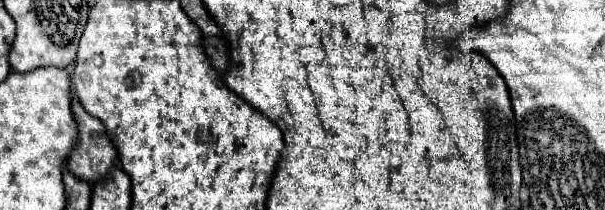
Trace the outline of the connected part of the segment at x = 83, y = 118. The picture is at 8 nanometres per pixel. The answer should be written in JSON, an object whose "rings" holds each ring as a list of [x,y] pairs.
{"rings":[[[73,96],[73,116],[77,120],[77,144],[67,156],[67,168],[81,180],[95,182],[103,178],[117,158],[117,150],[105,134],[103,122],[87,114]]]}

